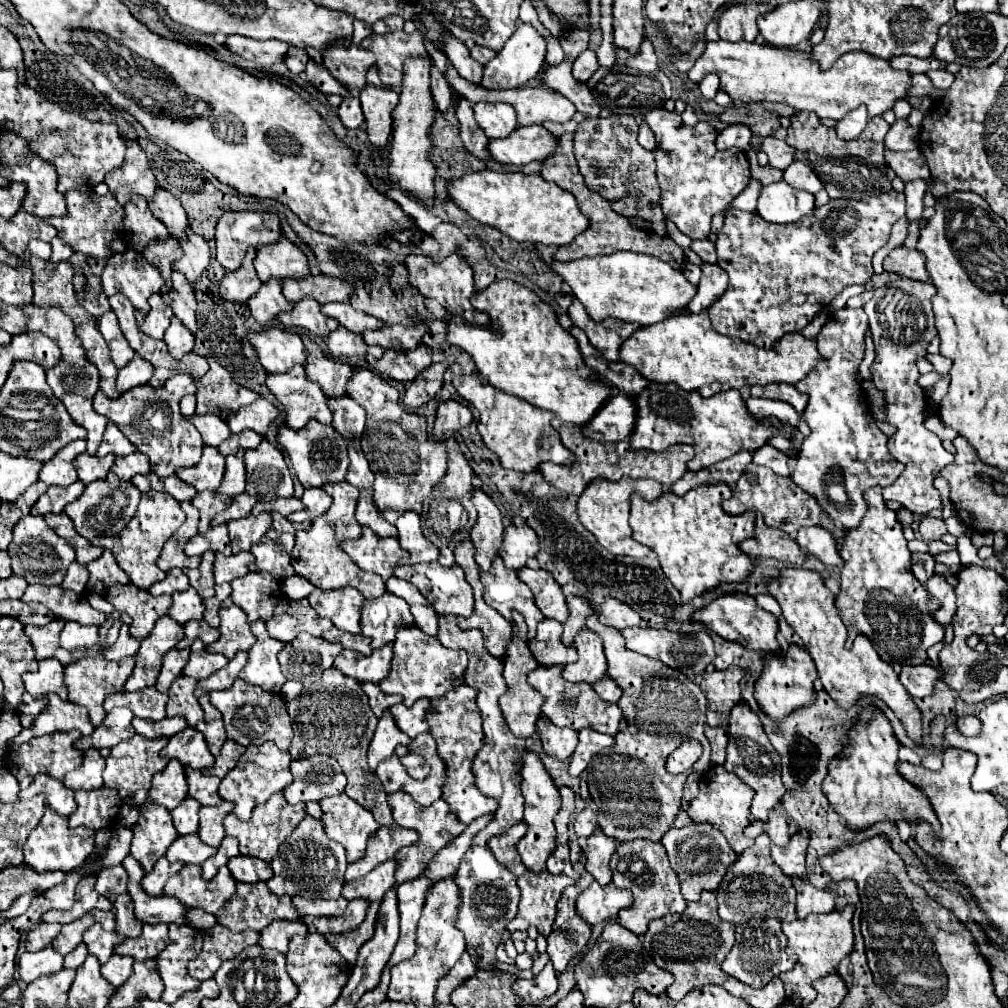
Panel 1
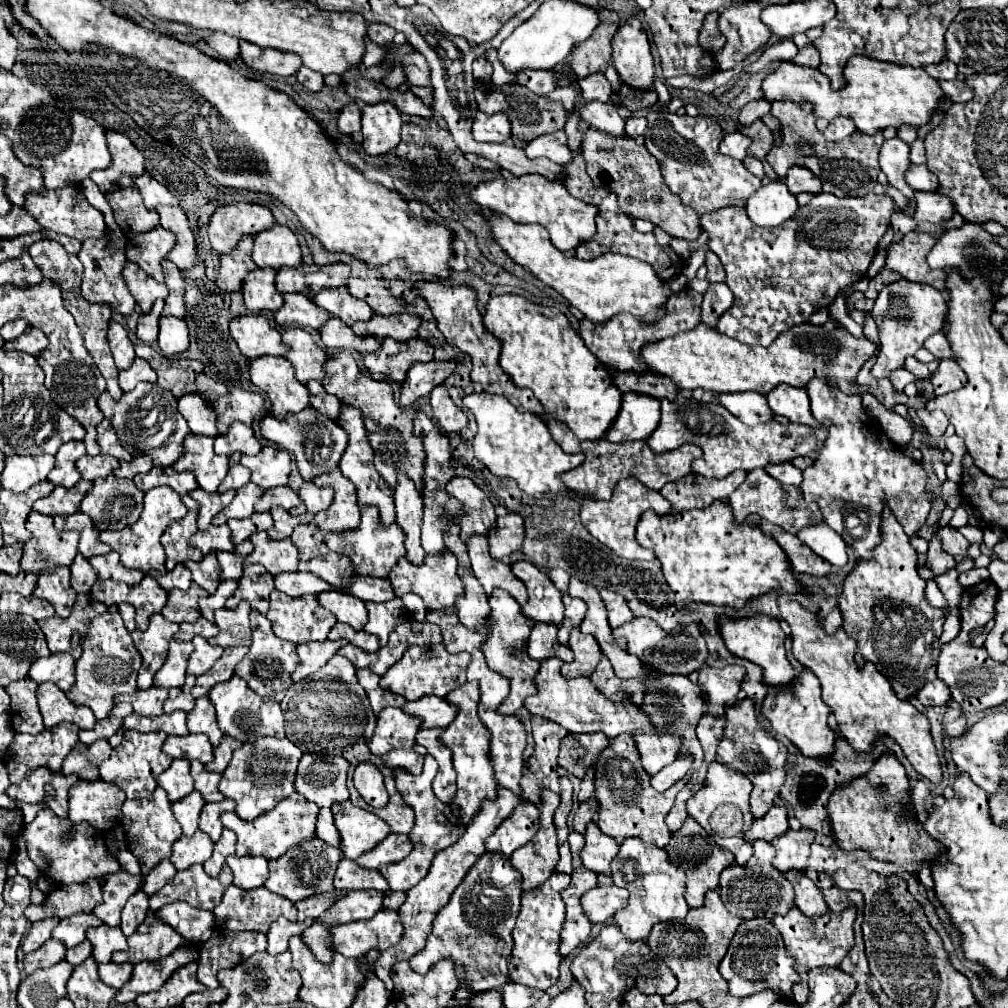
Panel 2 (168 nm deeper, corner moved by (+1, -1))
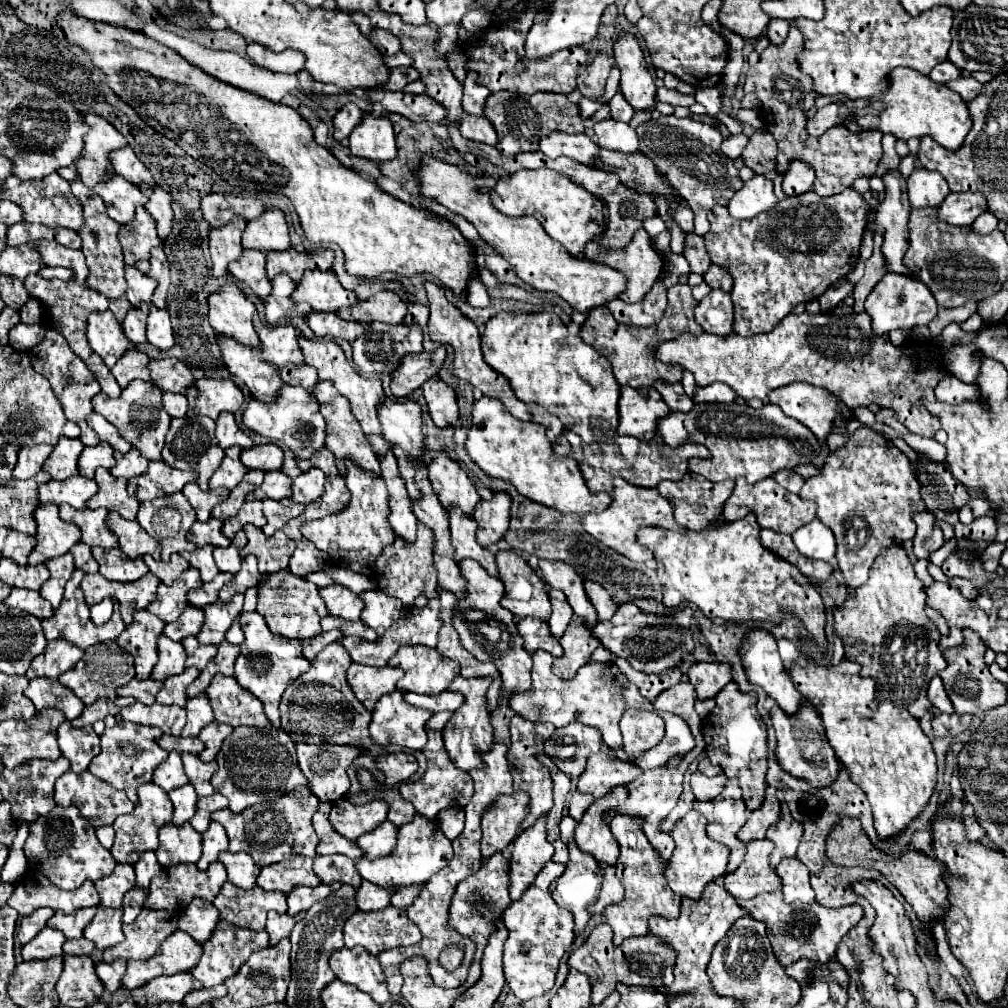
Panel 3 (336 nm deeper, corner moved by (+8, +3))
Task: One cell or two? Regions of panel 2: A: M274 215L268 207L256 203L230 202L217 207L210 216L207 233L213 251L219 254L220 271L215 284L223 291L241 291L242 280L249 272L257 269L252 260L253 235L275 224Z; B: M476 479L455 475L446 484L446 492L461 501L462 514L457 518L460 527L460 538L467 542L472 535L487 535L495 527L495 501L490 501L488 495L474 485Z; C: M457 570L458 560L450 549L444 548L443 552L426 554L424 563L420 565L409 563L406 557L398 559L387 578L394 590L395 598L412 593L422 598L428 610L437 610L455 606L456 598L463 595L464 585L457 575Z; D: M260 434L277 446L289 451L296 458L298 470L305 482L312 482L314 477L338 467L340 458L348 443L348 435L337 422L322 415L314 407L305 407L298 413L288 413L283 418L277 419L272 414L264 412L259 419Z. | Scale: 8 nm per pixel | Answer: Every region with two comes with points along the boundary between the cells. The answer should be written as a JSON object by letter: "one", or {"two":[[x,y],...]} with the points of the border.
{"A":{"two":[[252,235],[246,233],[230,251],[219,255]]},"B":"one","C":"one","D":"one"}

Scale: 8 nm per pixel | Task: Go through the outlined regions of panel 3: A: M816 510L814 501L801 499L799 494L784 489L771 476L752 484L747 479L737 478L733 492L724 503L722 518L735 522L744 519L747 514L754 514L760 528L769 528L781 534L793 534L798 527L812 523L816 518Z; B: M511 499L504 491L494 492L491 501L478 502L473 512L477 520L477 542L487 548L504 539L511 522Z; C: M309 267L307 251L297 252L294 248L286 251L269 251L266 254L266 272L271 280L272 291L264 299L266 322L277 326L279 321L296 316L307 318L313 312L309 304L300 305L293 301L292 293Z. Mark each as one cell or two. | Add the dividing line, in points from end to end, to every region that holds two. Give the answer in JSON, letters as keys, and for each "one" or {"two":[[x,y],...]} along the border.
{"A":"one","B":"one","C":{"two":[[270,279],[277,274],[283,273],[295,284]]}}

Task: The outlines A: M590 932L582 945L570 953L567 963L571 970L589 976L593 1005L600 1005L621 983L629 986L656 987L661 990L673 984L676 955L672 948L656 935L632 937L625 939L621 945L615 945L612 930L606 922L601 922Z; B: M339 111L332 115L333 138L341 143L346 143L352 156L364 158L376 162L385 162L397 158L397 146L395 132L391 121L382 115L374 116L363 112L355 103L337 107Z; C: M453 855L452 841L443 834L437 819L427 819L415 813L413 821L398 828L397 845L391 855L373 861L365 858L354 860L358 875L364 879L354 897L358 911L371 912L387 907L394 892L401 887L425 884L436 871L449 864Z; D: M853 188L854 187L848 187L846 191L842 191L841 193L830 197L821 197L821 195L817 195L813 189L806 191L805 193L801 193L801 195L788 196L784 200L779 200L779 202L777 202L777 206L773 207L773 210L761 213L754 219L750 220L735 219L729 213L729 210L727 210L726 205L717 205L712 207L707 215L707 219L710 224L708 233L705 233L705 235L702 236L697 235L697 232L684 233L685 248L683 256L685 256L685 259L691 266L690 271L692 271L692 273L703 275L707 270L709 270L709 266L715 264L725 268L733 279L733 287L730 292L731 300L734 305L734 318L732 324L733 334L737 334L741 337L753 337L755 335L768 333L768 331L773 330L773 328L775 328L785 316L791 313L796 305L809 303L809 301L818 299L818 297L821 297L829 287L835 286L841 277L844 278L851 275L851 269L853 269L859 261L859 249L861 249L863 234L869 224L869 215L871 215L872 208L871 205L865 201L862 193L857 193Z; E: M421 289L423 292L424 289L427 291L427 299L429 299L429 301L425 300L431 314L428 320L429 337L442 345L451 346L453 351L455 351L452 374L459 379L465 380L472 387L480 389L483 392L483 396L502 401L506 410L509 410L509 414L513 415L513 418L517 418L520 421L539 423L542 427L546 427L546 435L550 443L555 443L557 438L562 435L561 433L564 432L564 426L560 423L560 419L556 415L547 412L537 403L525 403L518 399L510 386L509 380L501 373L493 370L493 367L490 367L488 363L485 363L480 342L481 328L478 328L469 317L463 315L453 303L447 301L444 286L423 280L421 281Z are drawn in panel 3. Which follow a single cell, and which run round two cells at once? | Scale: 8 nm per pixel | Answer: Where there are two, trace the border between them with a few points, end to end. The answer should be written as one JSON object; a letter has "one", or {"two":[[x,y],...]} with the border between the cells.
{"A":"one","B":{"two":[[364,112],[360,120],[352,128],[346,143]]},"C":{"two":[[363,880],[388,887],[393,892]]},"D":{"two":[[702,236],[704,247],[712,263]]},"E":"one"}

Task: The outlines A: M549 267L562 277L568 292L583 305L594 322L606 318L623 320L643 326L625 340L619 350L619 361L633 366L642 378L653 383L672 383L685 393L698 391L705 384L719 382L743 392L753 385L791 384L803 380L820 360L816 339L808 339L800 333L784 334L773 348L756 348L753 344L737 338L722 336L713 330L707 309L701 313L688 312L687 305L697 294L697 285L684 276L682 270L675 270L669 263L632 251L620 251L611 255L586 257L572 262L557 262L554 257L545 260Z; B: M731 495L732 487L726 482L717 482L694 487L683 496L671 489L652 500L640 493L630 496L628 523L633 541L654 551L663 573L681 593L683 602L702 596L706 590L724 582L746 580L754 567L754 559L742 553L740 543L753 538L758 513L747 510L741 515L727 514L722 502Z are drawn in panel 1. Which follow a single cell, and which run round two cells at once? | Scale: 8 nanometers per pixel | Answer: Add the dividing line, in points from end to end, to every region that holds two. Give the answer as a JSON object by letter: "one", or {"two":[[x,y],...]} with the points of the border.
{"A":{"two":[[687,312],[673,313],[663,321],[643,327]]},"B":"one"}

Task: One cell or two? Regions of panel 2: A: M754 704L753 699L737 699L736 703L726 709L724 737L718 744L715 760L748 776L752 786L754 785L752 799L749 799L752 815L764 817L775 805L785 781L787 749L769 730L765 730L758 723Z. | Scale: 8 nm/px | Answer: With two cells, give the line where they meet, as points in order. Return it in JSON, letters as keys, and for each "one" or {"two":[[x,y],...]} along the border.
{"A":"one"}

